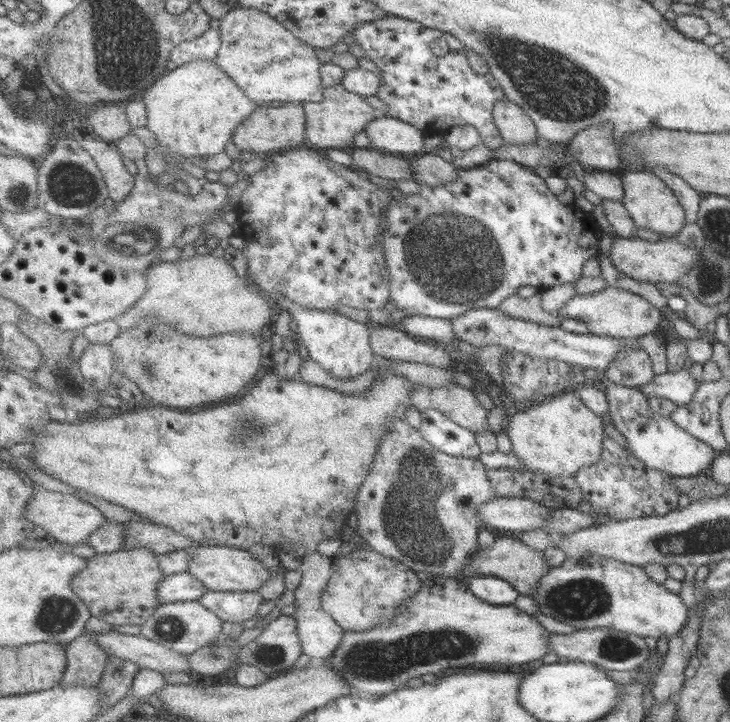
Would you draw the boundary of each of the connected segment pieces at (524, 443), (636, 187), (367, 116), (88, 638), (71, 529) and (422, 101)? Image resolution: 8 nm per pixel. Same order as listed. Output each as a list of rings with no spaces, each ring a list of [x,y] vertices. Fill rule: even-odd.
[[[569,390],[561,393],[551,400],[537,402],[527,410],[511,412],[506,434],[509,436],[513,452],[523,461],[526,471],[537,475],[551,476],[552,478],[573,478],[583,469],[591,464],[597,463],[603,452],[605,418],[597,416],[587,404],[584,403],[578,390]]]
[[[623,169],[621,174],[621,188],[623,188],[622,197],[618,200],[625,208],[626,213],[634,228],[641,230],[651,230],[664,236],[675,235],[679,228],[685,224],[684,212],[675,194],[665,186],[663,180],[655,176],[651,171],[629,171]]]
[[[342,84],[324,87],[324,99],[321,102],[302,103],[301,105],[307,112],[306,138],[308,145],[323,151],[328,148],[353,149],[355,136],[359,132],[363,132],[380,116],[378,110],[363,100],[363,96],[351,92]]]
[[[87,631],[66,646],[68,667],[60,682],[63,688],[68,686],[90,688],[103,680],[107,662],[113,656],[110,656],[106,648],[103,648],[94,636],[95,633]]]
[[[35,486],[35,488],[35,496],[31,498],[31,502],[27,504],[27,508],[24,510],[25,518],[29,523],[41,527],[56,541],[76,546],[81,543],[84,544],[89,536],[93,536],[93,532],[97,532],[103,524],[109,523],[99,508],[81,500],[77,495],[52,492],[41,486]]]
[[[391,15],[359,24],[349,35],[357,39],[364,57],[380,70],[381,84],[376,96],[389,107],[387,116],[403,120],[427,135],[470,125],[479,130],[489,148],[496,150],[505,144],[493,115],[495,103],[506,98],[504,88],[490,72],[478,73],[470,65],[469,49],[454,34]],[[435,40],[448,44],[450,49],[445,56],[433,52],[431,44]]]

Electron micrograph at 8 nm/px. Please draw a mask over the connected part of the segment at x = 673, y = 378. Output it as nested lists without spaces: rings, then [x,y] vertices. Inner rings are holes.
[[[681,369],[655,375],[649,383],[638,386],[638,389],[644,393],[645,398],[662,398],[665,404],[674,407],[691,400],[698,386],[689,369]]]

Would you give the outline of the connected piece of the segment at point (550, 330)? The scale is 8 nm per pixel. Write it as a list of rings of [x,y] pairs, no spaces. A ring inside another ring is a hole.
[[[479,307],[455,316],[452,322],[456,338],[468,342],[475,347],[497,344],[506,350],[516,350],[541,360],[558,360],[567,362],[580,369],[594,368],[603,371],[621,349],[640,349],[636,339],[614,339],[609,336],[597,336],[591,332],[576,334],[568,332],[561,325],[553,326],[525,320],[521,317],[509,316],[499,307]]]

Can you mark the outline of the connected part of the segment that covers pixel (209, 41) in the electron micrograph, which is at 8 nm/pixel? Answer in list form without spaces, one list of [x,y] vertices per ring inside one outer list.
[[[209,29],[204,36],[179,44],[173,50],[172,61],[177,66],[199,60],[215,60],[221,50],[223,37],[220,29]]]

